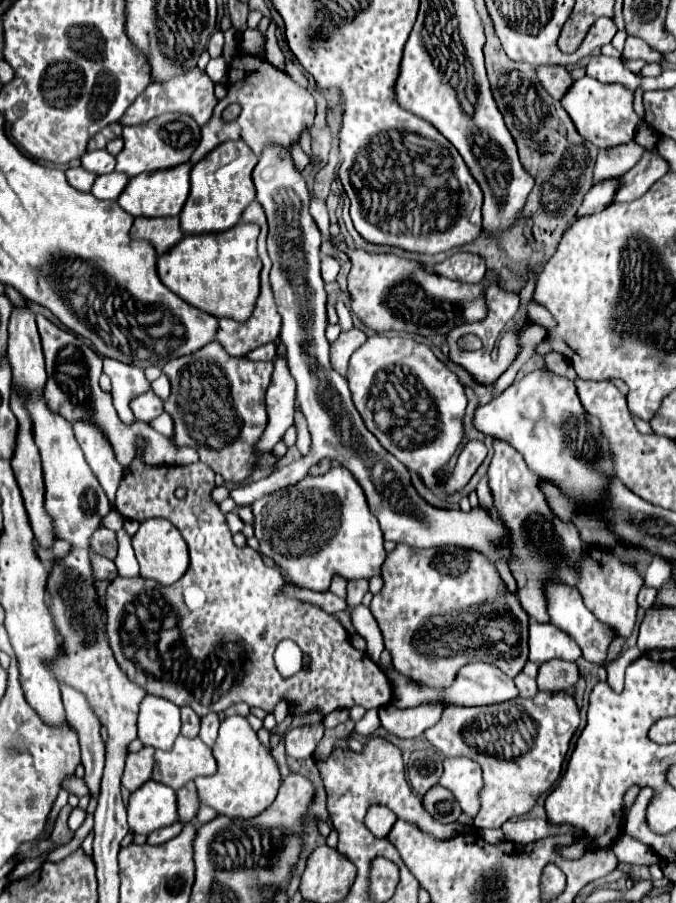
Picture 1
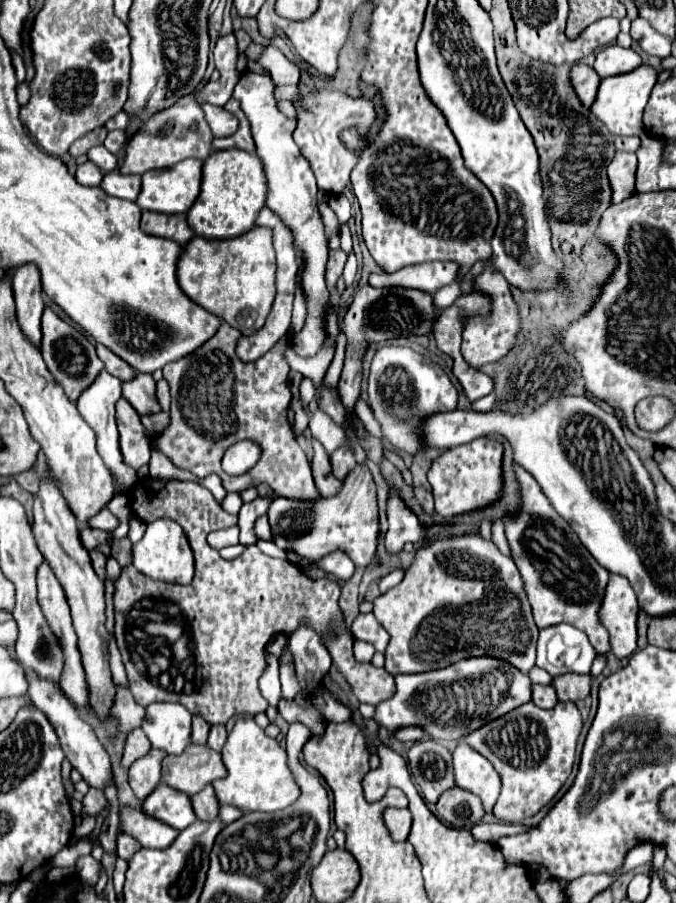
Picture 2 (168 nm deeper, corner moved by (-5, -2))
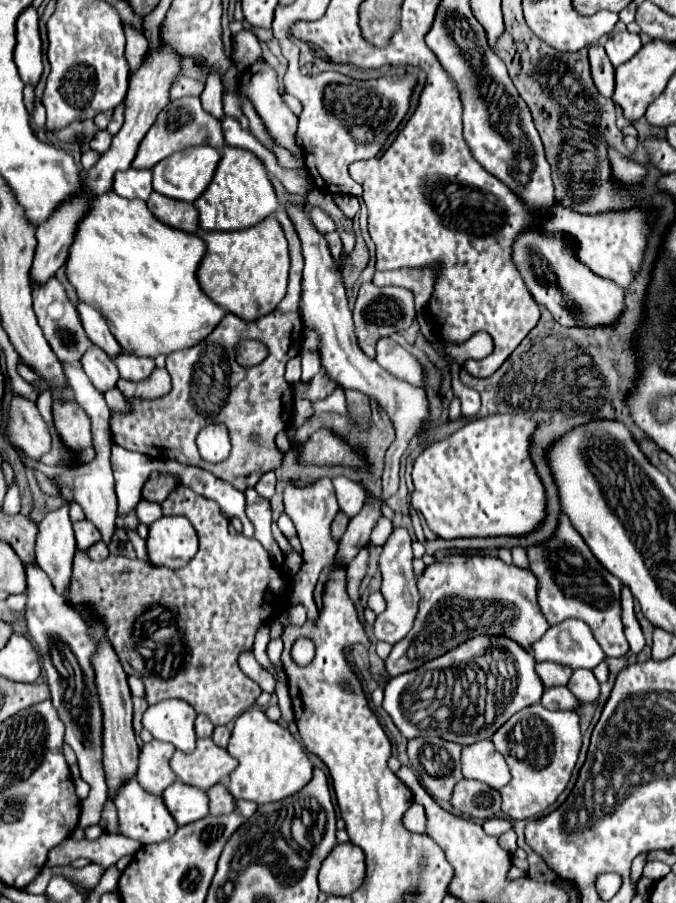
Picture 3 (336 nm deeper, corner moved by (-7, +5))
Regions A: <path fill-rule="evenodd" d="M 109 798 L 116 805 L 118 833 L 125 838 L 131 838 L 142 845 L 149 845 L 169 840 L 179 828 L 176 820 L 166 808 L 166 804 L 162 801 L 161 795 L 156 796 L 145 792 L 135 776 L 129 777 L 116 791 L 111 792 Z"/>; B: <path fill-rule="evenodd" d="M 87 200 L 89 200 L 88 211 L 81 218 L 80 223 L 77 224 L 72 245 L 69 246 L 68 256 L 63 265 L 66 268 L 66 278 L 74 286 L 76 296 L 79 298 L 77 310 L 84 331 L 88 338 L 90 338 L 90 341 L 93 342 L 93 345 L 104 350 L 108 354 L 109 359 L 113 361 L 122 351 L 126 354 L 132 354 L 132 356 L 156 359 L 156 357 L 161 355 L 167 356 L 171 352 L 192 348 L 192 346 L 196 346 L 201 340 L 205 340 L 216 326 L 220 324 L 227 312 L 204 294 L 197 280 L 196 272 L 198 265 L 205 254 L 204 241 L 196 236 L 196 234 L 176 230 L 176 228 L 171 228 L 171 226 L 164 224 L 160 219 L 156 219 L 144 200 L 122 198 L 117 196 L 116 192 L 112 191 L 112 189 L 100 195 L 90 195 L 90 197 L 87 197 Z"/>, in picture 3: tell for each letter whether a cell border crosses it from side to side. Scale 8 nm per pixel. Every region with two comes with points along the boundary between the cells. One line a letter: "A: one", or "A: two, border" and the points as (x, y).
A: one
B: two, border (79, 301), (90, 304), (101, 315), (122, 350)

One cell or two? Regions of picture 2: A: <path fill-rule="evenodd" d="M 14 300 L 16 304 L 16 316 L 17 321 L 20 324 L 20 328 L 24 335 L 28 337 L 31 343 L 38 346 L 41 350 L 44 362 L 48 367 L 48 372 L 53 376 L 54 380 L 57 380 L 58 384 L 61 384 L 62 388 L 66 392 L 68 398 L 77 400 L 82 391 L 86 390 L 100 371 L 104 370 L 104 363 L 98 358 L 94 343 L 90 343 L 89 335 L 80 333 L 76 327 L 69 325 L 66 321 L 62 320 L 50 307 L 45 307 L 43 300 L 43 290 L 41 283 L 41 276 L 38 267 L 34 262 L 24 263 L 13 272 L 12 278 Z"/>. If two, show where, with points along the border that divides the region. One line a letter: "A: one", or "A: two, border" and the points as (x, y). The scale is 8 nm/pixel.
A: two, border (45, 307), (40, 318), (41, 339), (39, 348)

